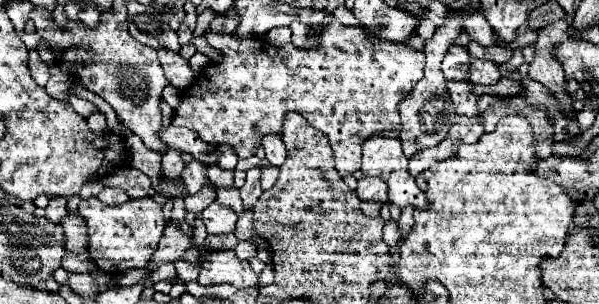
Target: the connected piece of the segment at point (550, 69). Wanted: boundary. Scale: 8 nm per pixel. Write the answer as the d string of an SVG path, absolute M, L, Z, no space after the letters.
M561 19L557 23L553 23L551 27L541 29L537 43L535 43L535 57L529 63L529 77L533 81L539 81L545 87L549 87L565 111L571 109L573 99L565 93L567 81L565 81L565 73L563 73L561 65L557 65L557 59L553 57L553 45L569 39L567 29L569 29L567 19Z

